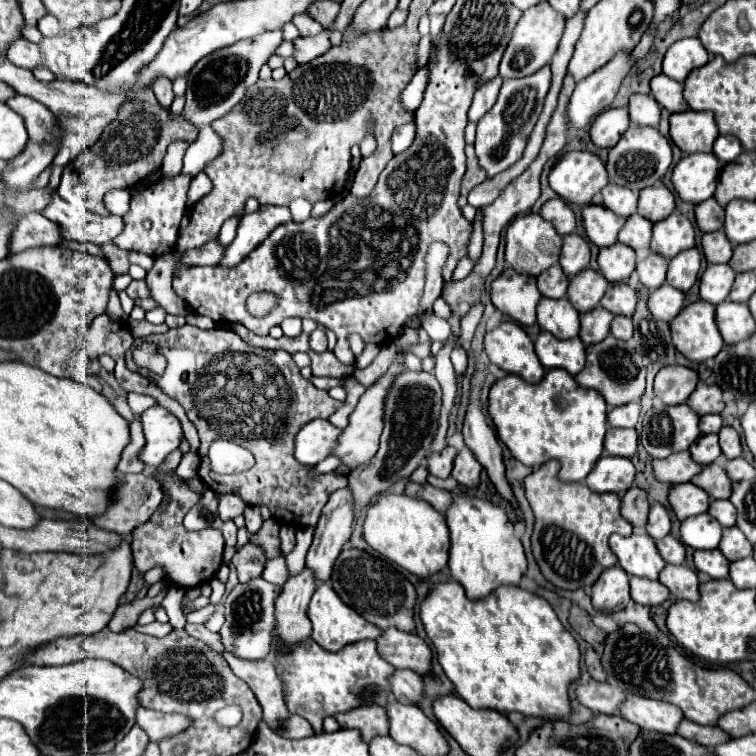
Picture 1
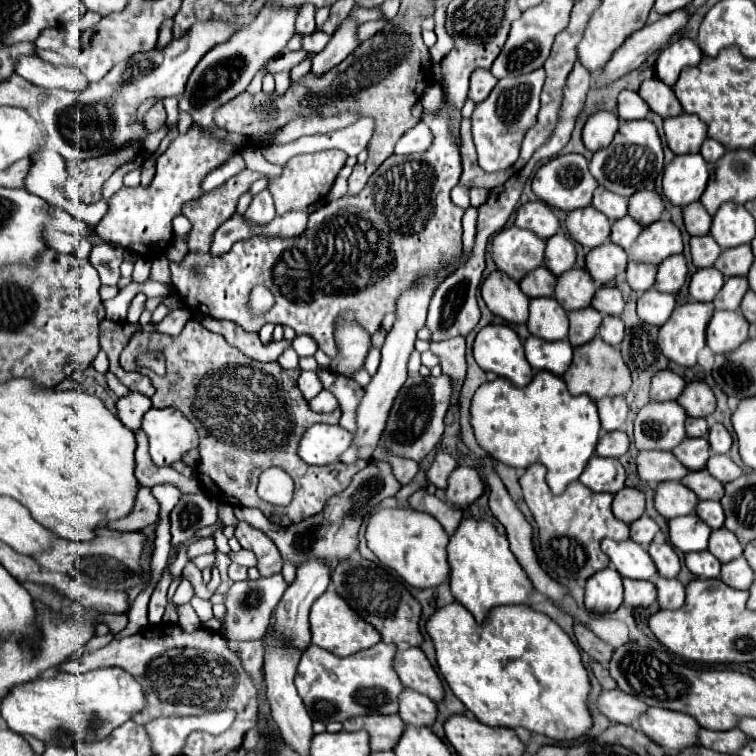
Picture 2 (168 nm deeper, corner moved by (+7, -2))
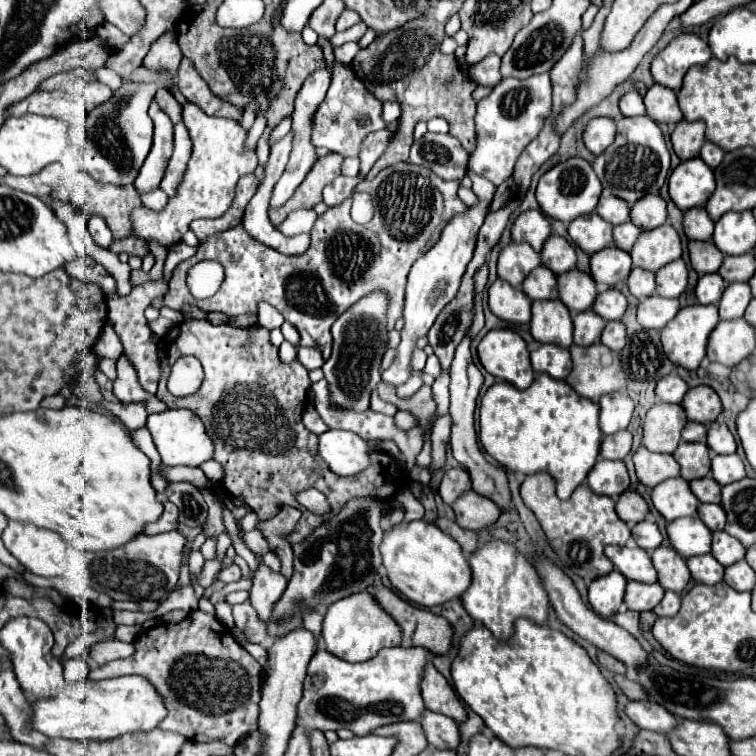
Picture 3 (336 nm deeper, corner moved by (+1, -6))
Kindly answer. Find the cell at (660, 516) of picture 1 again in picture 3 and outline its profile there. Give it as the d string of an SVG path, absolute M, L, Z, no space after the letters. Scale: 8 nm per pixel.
M643 520L633 528L633 538L635 538L637 546L643 550L655 550L663 540L657 524L649 522L649 520Z

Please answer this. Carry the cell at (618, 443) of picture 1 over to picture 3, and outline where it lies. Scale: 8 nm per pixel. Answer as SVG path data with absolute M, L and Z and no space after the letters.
M621 430L611 436L603 436L601 442L601 458L607 460L623 460L631 452L631 432Z

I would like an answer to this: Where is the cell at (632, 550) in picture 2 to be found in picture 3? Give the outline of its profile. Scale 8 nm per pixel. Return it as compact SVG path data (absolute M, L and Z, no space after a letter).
M605 546L605 556L615 564L615 568L627 578L637 582L657 582L657 570L643 548L627 546Z

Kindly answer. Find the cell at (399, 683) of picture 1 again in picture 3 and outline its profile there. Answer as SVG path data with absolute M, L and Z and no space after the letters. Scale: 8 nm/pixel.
M425 710L421 720L419 720L425 738L431 746L441 748L441 750L455 750L459 744L459 732L457 732L457 722L447 718L445 714Z

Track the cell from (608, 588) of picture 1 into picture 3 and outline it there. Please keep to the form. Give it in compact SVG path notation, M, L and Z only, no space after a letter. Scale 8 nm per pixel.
M617 570L593 580L589 586L589 604L593 606L593 612L603 618L615 616L623 604L625 586L627 580Z

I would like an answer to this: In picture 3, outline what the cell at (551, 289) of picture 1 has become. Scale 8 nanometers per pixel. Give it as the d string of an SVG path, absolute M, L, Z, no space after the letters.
M539 266L531 270L531 274L525 278L523 292L531 300L555 300L559 298L557 276L547 266Z

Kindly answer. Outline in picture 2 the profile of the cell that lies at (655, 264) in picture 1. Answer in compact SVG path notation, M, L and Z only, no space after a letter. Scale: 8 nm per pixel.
M641 262L627 264L627 282L635 292L645 292L653 288L655 274L657 274L657 266L653 264L641 264Z

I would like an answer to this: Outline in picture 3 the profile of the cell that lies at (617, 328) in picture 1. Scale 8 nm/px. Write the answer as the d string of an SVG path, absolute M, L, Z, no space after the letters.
M607 322L603 334L601 334L601 342L615 350L615 352L621 352L625 342L627 342L627 334L625 334L625 326L623 322Z

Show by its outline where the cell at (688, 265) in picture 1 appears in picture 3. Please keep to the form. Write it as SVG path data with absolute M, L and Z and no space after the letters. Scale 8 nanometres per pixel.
M675 260L657 272L657 294L663 298L679 298L687 288L687 266Z

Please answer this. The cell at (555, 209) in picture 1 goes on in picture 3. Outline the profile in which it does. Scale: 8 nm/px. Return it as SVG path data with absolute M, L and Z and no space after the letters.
M527 210L521 212L511 228L511 236L515 242L527 242L535 250L541 250L543 242L553 234L553 228L547 216L541 210Z

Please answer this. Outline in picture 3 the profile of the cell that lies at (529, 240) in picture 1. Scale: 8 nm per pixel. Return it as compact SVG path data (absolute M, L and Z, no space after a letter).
M509 242L499 252L497 262L497 274L499 278L507 280L511 286L521 286L525 276L541 264L539 252L535 252L527 242Z

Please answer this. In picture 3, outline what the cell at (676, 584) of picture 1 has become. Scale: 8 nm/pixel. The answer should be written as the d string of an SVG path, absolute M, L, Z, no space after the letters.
M667 590L665 598L659 602L659 606L653 610L657 616L675 616L681 608L681 594Z

